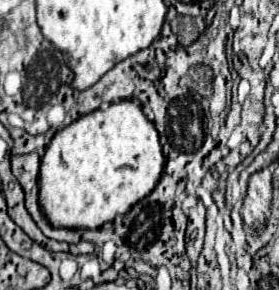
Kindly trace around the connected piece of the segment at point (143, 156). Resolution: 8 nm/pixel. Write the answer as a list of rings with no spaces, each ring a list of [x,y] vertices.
[[[135,100],[109,104],[105,110],[85,114],[59,130],[47,144],[39,168],[39,204],[55,228],[101,228],[117,214],[125,214],[133,204],[143,200],[159,182],[165,168],[165,156],[159,134]]]

